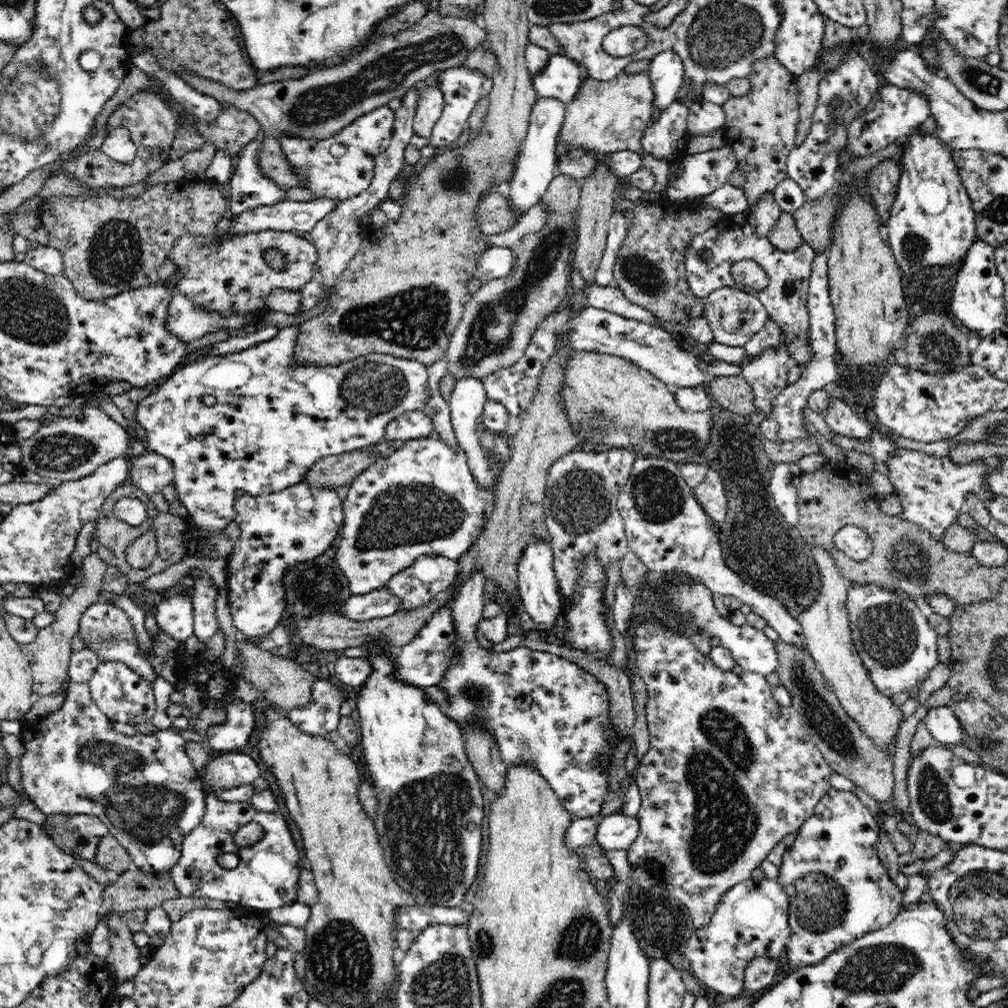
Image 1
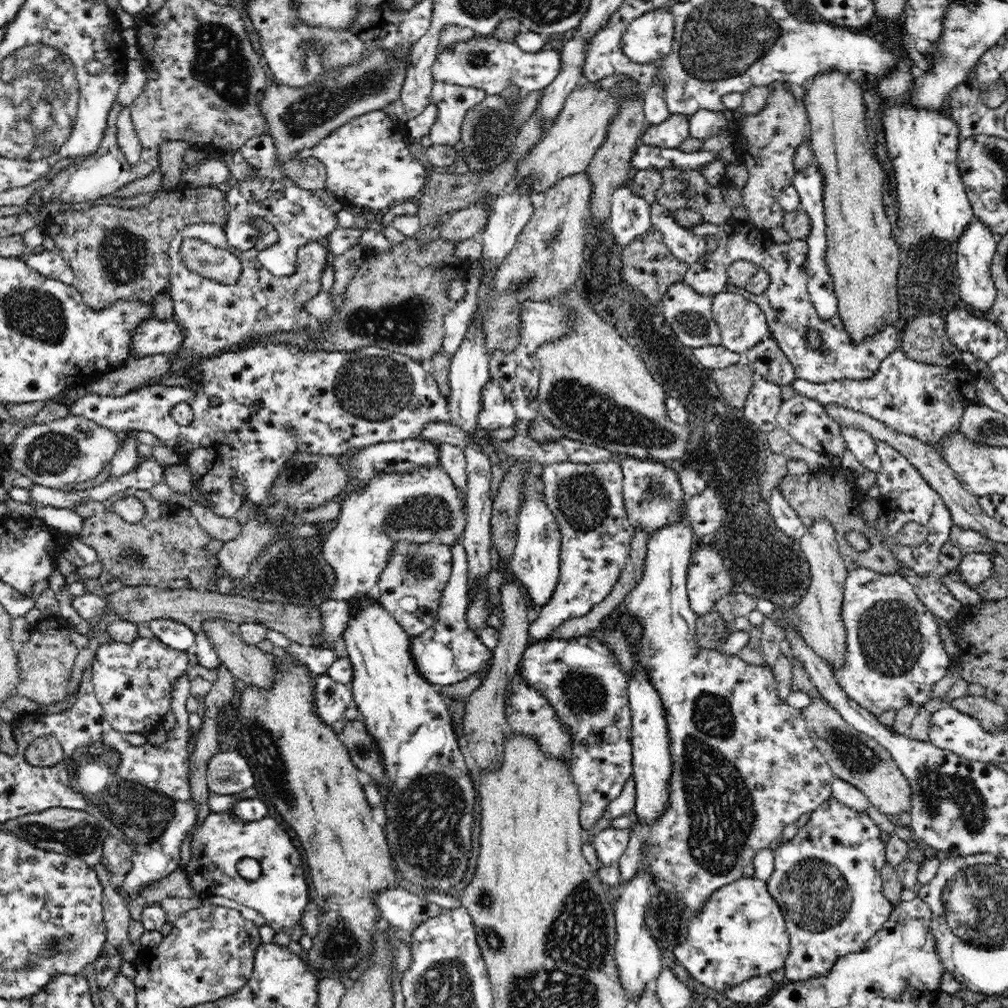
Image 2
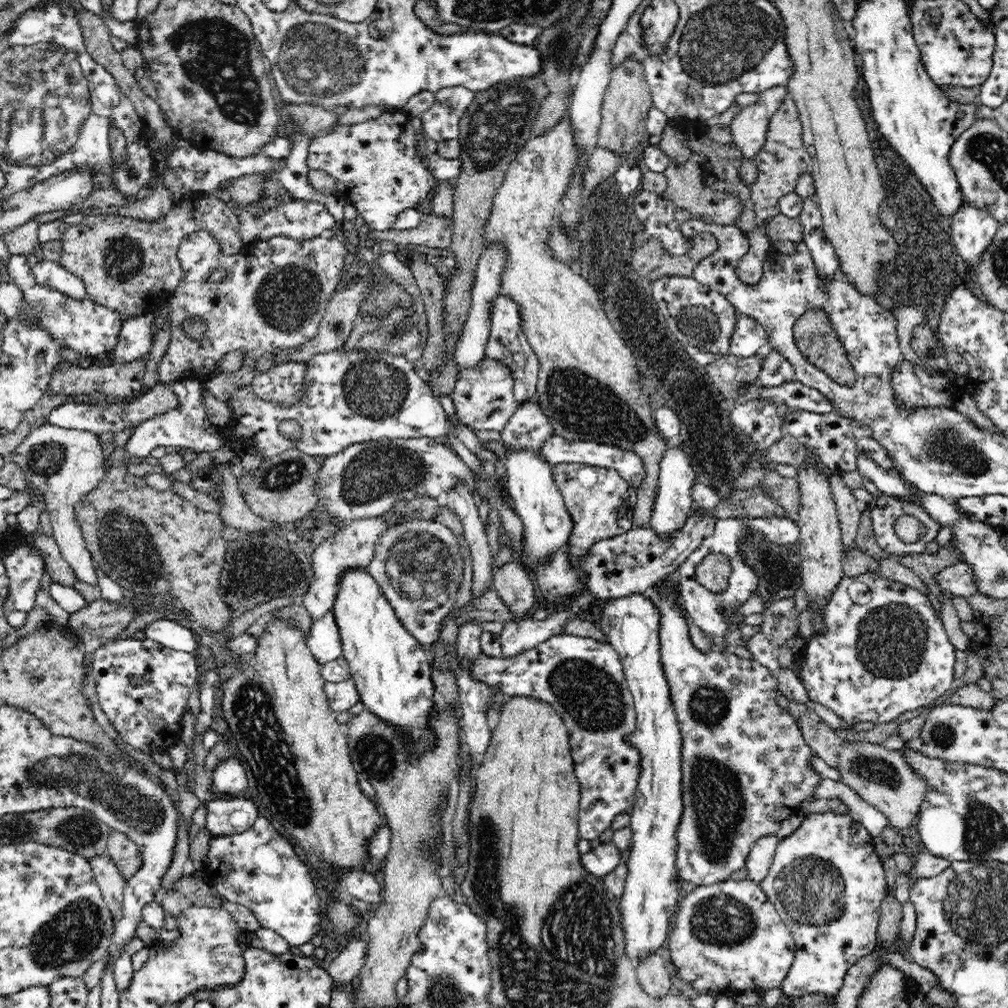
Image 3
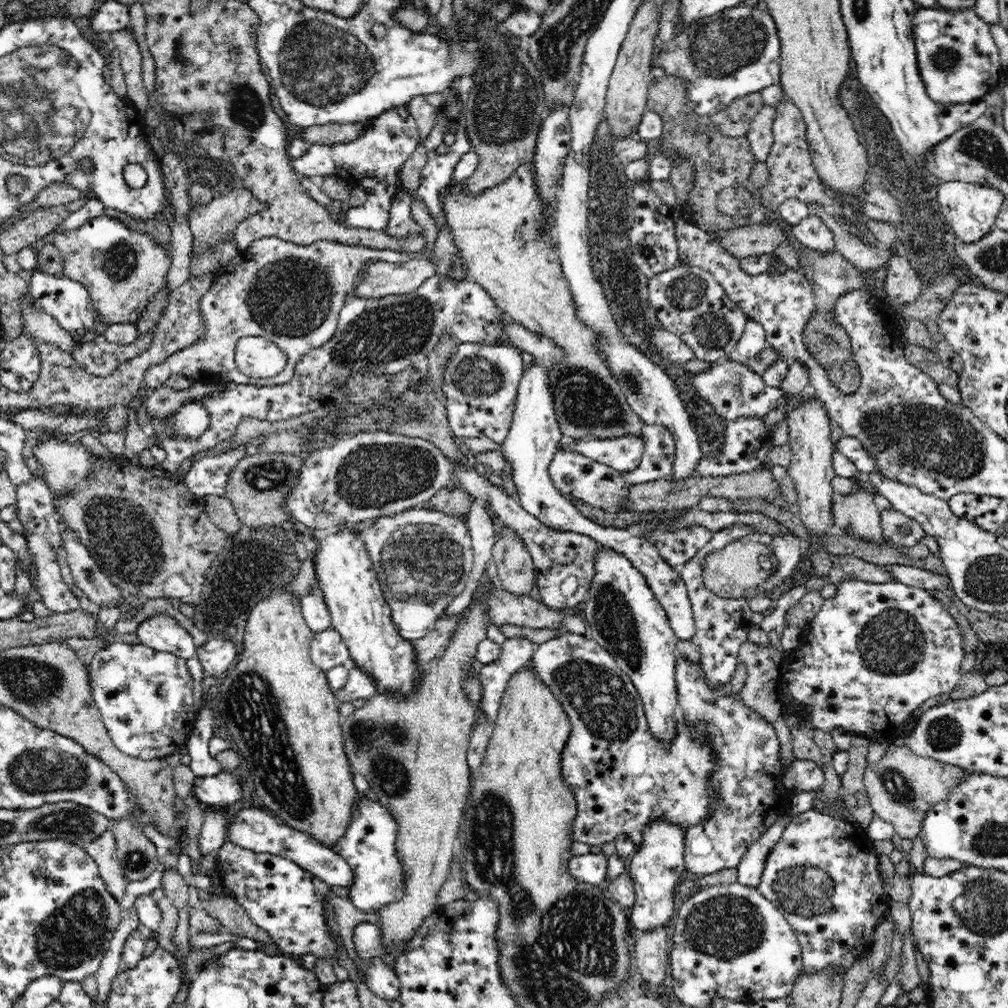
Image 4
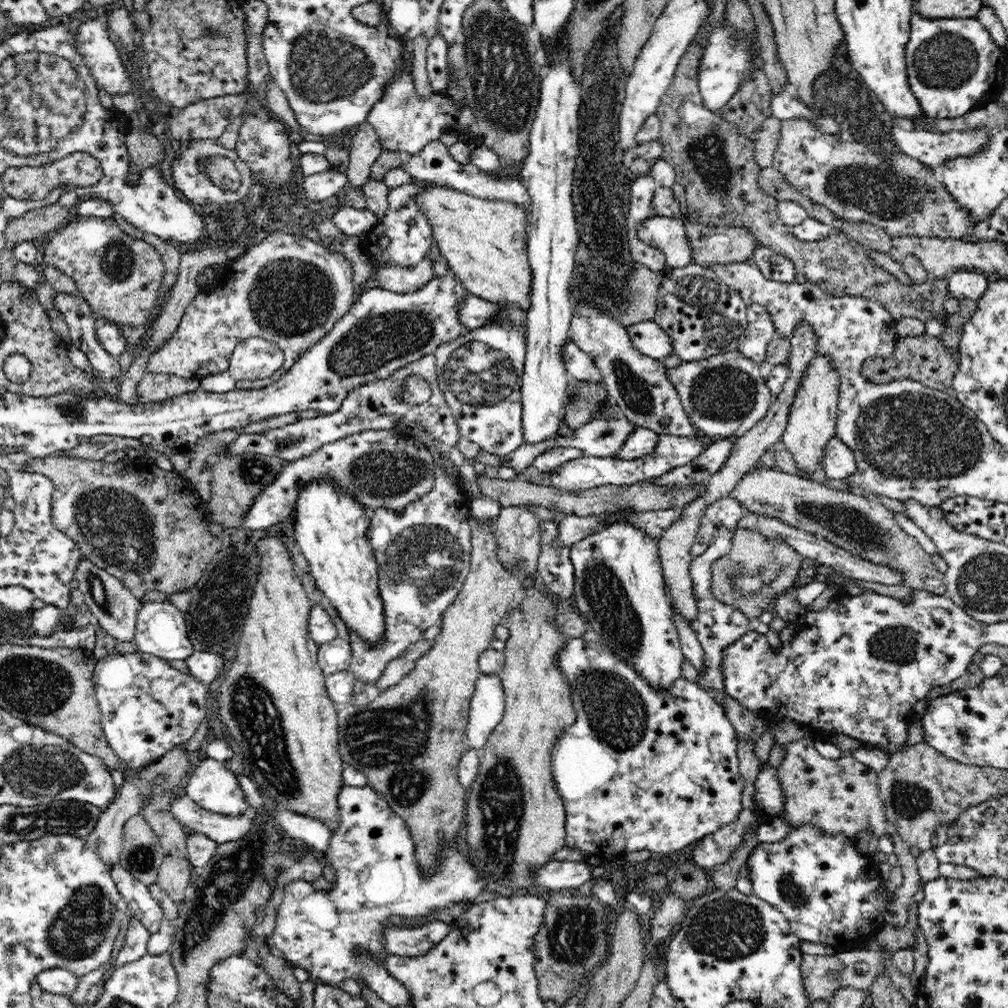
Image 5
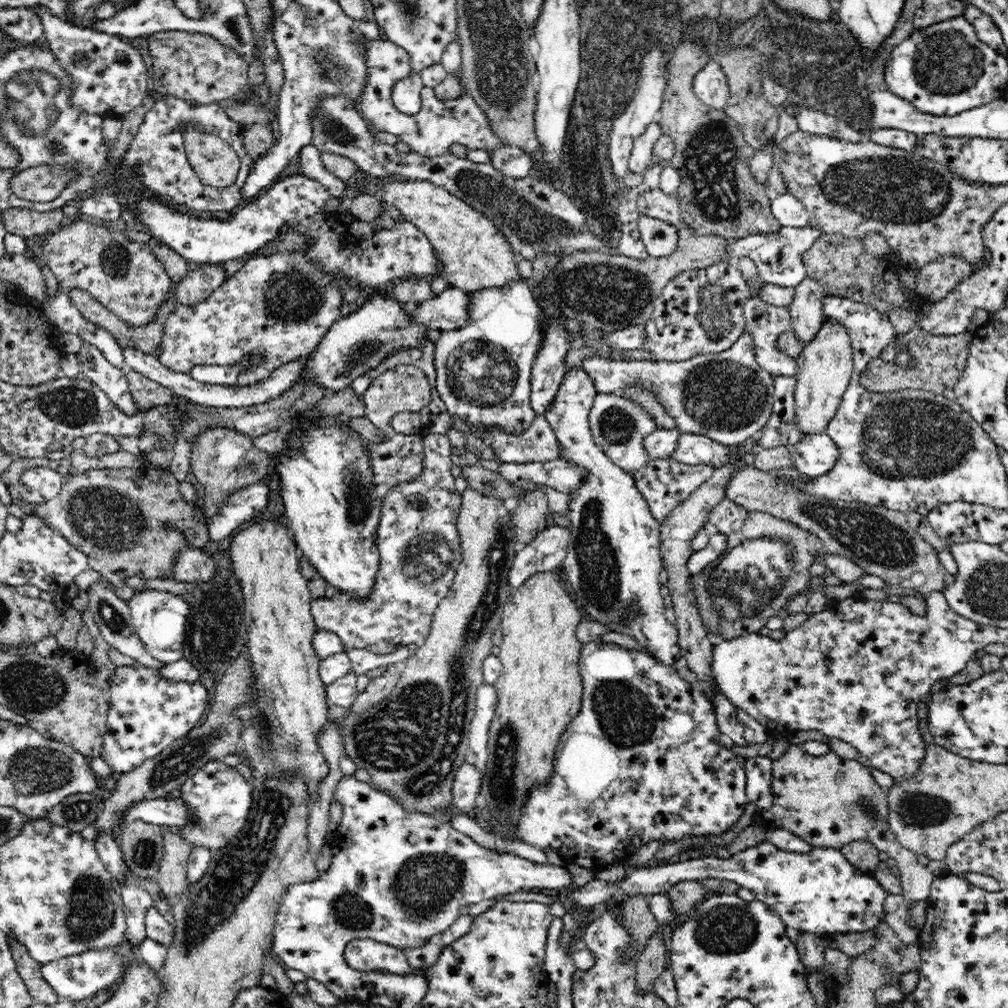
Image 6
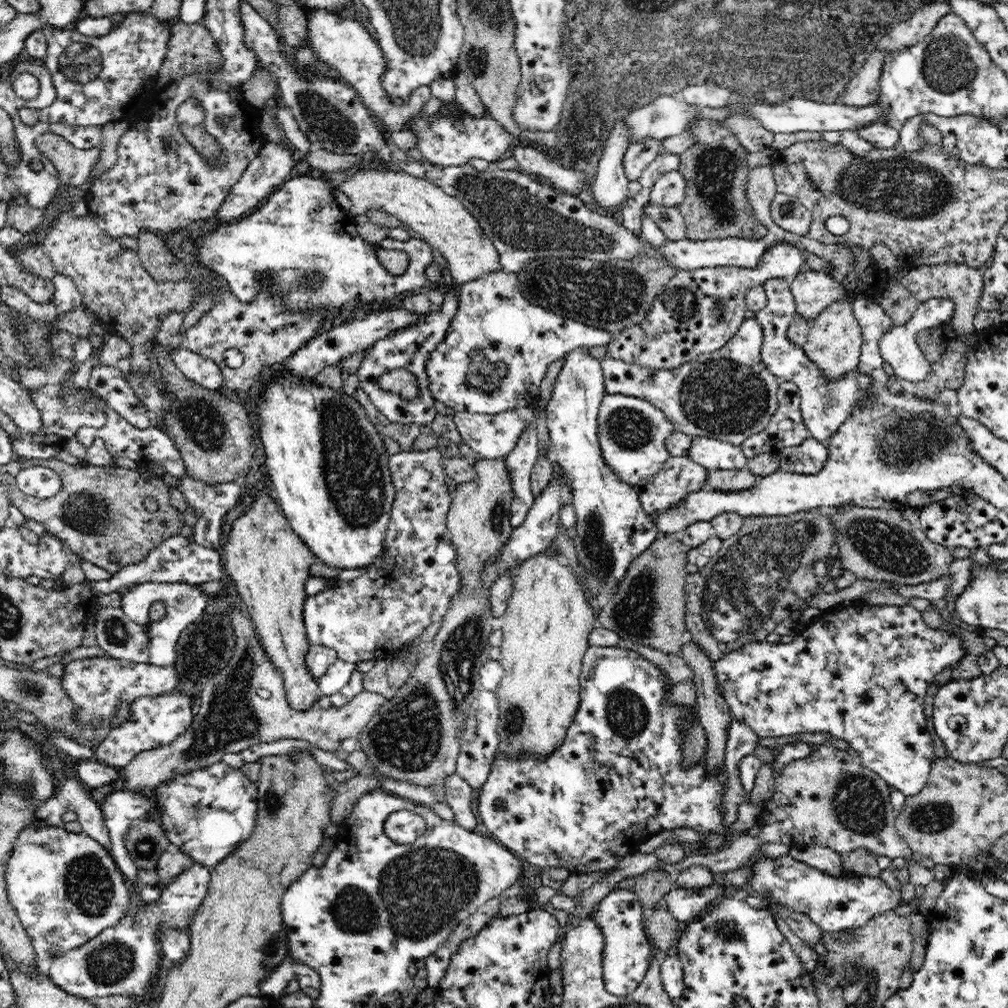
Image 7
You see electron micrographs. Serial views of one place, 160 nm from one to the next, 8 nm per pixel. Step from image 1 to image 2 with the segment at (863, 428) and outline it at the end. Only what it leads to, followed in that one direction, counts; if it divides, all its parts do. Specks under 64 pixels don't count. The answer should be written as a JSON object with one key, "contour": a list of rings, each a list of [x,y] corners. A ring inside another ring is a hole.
{"contour":[[[840,426],[840,433],[846,441],[846,446],[858,462],[868,469],[878,474],[881,466],[881,458],[876,449],[876,440],[868,433],[857,428]]]}

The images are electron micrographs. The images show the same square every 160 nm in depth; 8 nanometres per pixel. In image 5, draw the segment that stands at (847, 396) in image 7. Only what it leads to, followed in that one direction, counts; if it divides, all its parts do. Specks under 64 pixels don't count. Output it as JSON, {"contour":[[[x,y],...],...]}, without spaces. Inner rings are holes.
{"contour":[[[760,304],[747,306],[748,324],[742,336],[738,337],[738,350],[750,360],[758,363],[766,361],[769,342],[776,337],[770,313]]]}

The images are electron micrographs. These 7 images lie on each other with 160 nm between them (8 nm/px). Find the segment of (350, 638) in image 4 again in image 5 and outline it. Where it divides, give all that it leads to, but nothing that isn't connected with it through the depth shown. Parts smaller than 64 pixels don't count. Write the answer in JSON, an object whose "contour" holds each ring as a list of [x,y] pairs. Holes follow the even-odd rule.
{"contour":[[[312,482],[298,496],[294,515],[294,539],[310,565],[310,574],[346,626],[364,643],[377,649],[385,640],[385,614],[379,593],[379,567],[367,538],[370,520],[362,506],[347,494],[339,494],[329,482]]]}

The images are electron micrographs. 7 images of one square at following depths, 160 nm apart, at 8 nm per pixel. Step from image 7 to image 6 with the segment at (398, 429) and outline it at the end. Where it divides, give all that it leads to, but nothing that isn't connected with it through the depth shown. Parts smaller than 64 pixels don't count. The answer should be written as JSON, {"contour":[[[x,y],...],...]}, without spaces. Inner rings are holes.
{"contour":[[[396,365],[379,374],[363,394],[365,417],[378,427],[380,432],[394,432],[390,420],[402,410],[419,410],[431,400],[431,386],[427,374],[414,365]],[[418,435],[390,436],[370,450],[374,456],[376,484],[386,482],[397,488],[410,482],[424,470],[423,439]]]}

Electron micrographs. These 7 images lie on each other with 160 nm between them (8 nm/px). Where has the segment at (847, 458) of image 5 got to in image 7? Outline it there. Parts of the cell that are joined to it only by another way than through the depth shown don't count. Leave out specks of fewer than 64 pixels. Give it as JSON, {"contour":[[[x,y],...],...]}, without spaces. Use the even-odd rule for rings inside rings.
{"contour":[[[813,436],[798,446],[789,446],[776,454],[779,470],[794,474],[818,474],[829,457],[829,447],[818,442]]]}

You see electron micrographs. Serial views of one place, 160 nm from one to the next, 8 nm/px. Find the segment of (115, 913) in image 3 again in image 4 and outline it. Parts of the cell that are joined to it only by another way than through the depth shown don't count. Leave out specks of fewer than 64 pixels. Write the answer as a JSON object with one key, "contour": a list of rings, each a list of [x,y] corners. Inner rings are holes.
{"contour":[[[108,827],[96,840],[82,846],[98,865],[103,886],[118,902],[124,898],[128,880],[123,875],[117,852],[115,850],[114,833]]]}

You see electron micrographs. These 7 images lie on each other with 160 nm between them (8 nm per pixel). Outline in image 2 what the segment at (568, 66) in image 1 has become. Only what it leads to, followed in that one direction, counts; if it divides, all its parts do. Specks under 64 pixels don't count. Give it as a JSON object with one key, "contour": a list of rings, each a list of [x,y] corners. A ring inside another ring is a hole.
{"contour":[[[491,35],[454,44],[445,53],[437,54],[431,70],[435,82],[473,87],[484,90],[486,95],[499,95],[508,84],[517,84],[524,94],[542,92],[561,74],[562,67],[562,58],[555,50],[545,48],[536,54],[529,54],[523,52],[517,44],[503,43]]]}

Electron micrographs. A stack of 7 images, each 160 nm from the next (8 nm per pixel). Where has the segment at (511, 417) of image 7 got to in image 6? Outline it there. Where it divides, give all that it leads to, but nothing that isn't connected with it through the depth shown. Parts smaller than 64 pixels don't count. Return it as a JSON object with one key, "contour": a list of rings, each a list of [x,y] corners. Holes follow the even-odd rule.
{"contour":[[[535,416],[533,423],[520,436],[505,434],[502,430],[490,432],[483,441],[492,447],[501,463],[546,462],[561,458],[562,448],[544,416]]]}

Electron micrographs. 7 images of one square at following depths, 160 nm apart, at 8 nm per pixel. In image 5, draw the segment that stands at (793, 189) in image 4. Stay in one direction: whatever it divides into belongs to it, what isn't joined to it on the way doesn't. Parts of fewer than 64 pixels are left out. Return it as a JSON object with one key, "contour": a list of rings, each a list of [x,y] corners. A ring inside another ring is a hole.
{"contour":[[[804,116],[780,122],[773,168],[812,202],[825,206],[836,218],[866,222],[887,230],[891,238],[971,239],[972,224],[966,210],[959,210],[942,184],[941,174],[928,171],[906,154],[885,160],[864,143],[851,138],[822,133]]]}

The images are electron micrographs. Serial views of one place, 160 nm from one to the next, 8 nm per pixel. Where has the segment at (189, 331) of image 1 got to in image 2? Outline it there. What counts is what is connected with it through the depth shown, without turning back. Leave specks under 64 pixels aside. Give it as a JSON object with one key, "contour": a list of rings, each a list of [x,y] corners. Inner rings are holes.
{"contour":[[[176,314],[169,317],[150,318],[140,324],[134,334],[134,349],[138,355],[152,356],[178,351],[184,343],[186,328],[176,319]]]}

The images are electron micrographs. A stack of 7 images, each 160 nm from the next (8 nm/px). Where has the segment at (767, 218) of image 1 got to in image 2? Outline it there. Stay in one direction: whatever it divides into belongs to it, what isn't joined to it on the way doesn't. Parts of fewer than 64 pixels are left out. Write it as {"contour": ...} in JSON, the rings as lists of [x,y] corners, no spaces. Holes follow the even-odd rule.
{"contour":[[[702,221],[701,223],[691,227],[691,232],[697,235],[706,236],[714,234],[718,241],[718,247],[710,256],[705,258],[703,262],[689,264],[686,274],[684,274],[684,283],[686,286],[690,286],[691,290],[698,292],[699,295],[715,295],[718,292],[726,292],[735,289],[735,287],[728,282],[726,269],[732,262],[736,260],[748,260],[748,262],[754,262],[754,264],[761,266],[766,270],[770,277],[770,283],[768,288],[759,295],[746,295],[746,299],[753,301],[765,314],[767,324],[771,332],[771,336],[778,343],[778,346],[782,349],[782,352],[788,357],[788,360],[793,364],[795,368],[795,375],[797,378],[806,380],[808,382],[814,382],[816,384],[826,384],[832,380],[846,380],[847,377],[854,377],[859,379],[860,377],[874,376],[878,372],[879,364],[882,364],[889,354],[892,354],[900,346],[900,333],[901,325],[886,326],[880,334],[872,336],[872,339],[866,340],[862,344],[851,344],[849,336],[847,336],[846,330],[843,330],[842,322],[839,322],[839,315],[829,319],[820,319],[817,311],[812,305],[810,300],[809,291],[807,290],[807,254],[809,246],[806,240],[794,240],[785,243],[773,242],[769,233],[760,232],[752,226],[750,228],[752,232],[730,232],[724,230],[728,228],[728,222],[726,226],[720,226],[712,224],[709,221]],[[813,330],[819,338],[819,347],[812,347],[810,341],[808,341],[808,332]]]}

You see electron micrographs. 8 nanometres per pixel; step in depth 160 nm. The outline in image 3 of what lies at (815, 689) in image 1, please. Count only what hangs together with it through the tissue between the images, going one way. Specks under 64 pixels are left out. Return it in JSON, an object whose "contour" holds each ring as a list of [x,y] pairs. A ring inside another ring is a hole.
{"contour":[[[810,714],[808,720],[799,718],[798,723],[806,744],[814,749],[815,754],[828,766],[838,769],[840,780],[856,791],[868,804],[884,813],[889,824],[895,826],[900,834],[906,833],[908,828],[917,822],[926,783],[907,766],[900,748],[890,750],[881,744],[862,739],[856,744],[846,744],[846,740],[834,734],[834,730],[830,730],[826,722],[820,722],[820,716],[816,714]]]}

